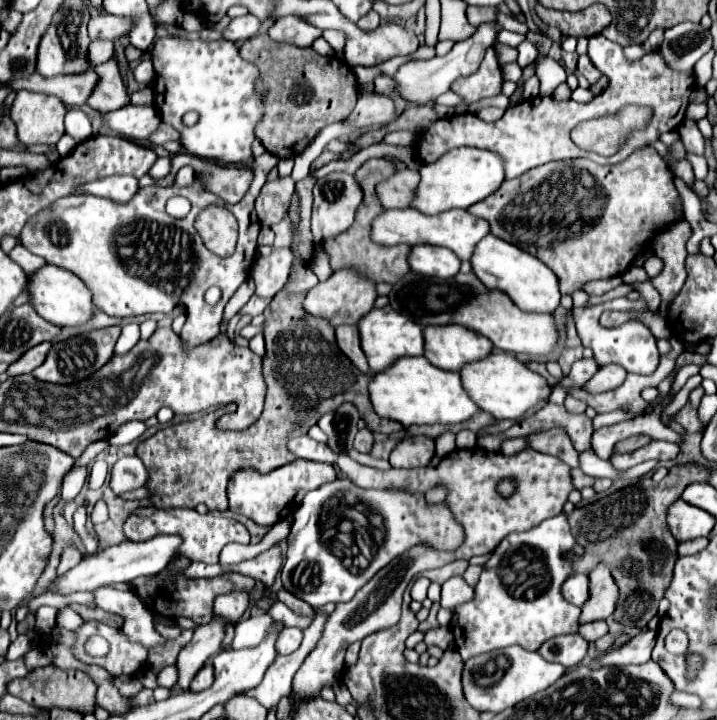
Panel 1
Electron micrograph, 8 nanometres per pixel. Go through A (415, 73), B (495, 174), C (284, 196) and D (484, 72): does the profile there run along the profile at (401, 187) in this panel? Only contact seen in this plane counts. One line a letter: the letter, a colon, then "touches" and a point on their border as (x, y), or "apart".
A: apart
B: touches (416, 188)
C: apart
D: apart

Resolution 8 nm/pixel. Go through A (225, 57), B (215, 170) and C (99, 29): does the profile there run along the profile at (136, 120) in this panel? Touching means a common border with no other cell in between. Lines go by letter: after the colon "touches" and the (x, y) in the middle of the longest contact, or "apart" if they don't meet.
A: touches (157, 111)
B: apart
C: apart

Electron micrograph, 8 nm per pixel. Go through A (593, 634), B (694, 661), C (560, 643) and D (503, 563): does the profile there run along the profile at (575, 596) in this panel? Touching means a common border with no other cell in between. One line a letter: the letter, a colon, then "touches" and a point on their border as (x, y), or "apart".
A: apart
B: apart
C: apart
D: touches (564, 596)

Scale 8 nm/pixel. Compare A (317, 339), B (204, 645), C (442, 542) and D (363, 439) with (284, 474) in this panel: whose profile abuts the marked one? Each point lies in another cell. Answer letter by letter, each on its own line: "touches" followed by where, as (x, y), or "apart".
A: touches (256, 470)
B: apart
C: touches (312, 490)
D: apart

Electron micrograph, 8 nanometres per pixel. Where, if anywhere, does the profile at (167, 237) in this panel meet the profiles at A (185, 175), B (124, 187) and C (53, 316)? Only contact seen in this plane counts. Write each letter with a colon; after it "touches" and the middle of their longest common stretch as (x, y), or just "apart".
A: touches (184, 186)
B: touches (113, 200)
C: touches (77, 276)

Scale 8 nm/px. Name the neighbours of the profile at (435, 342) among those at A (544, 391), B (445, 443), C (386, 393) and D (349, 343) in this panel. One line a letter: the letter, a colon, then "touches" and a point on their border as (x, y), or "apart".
A: touches (476, 360)
B: apart
C: touches (438, 367)
D: apart

